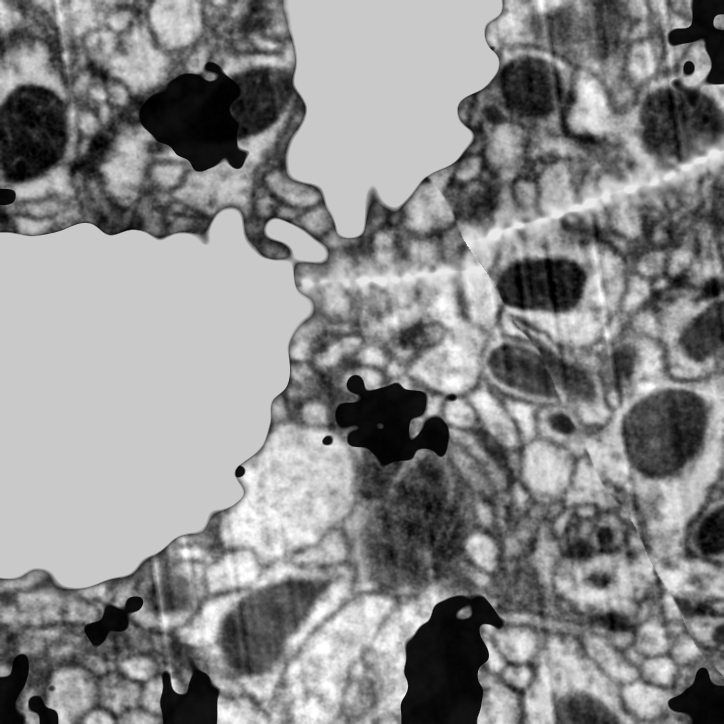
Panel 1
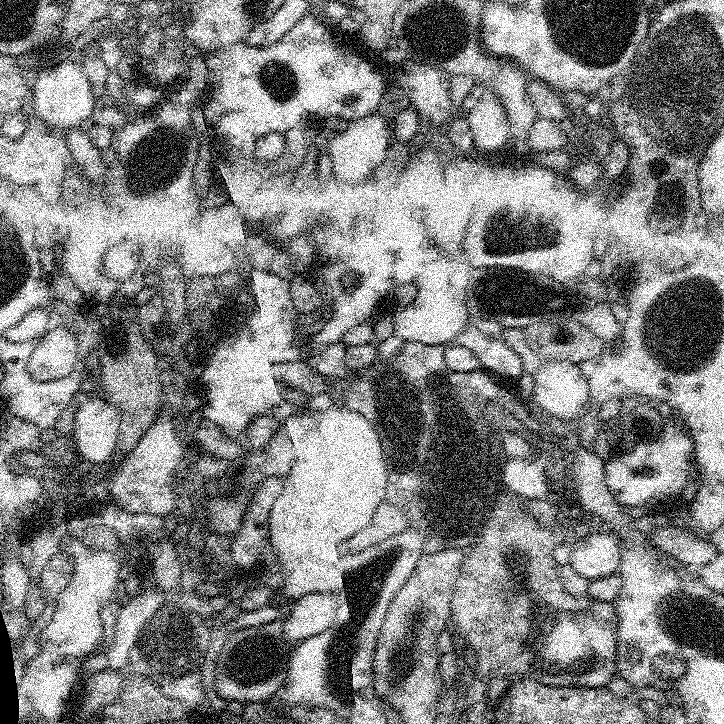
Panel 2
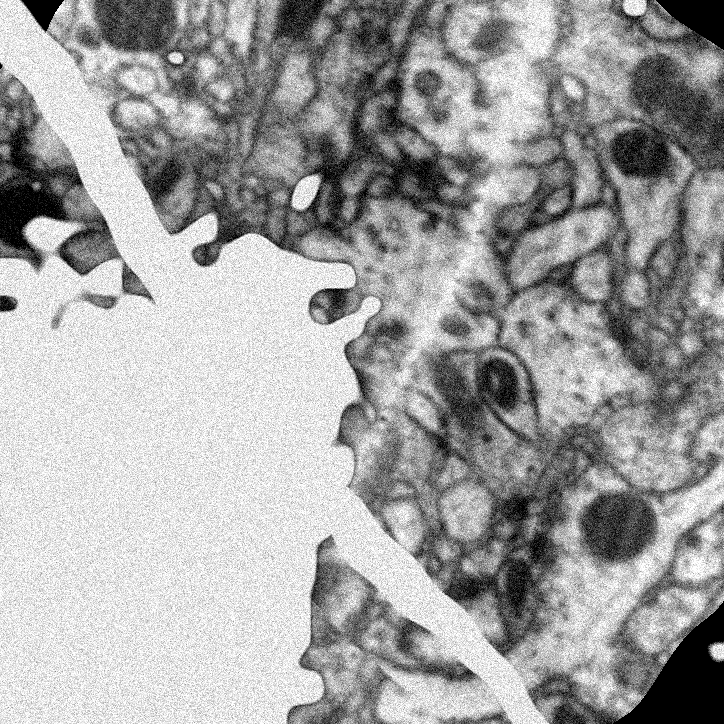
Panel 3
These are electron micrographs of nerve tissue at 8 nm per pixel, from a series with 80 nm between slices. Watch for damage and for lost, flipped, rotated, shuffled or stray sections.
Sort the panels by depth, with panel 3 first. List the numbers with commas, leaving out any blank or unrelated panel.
3, 2, 1

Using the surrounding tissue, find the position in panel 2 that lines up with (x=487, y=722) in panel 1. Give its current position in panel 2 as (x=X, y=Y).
(x=585, y=640)

